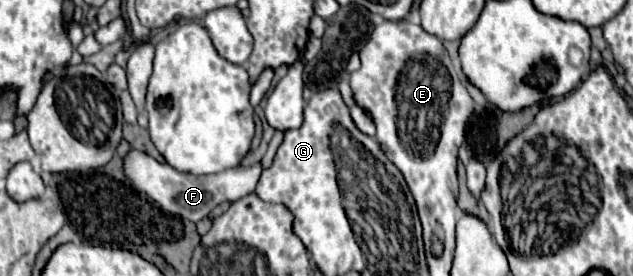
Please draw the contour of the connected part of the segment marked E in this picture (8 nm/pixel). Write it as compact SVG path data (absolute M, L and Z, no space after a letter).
M386 20L374 28L370 40L360 50L360 60L360 70L350 74L350 88L354 100L376 124L376 140L382 152L404 174L410 192L416 200L422 228L454 228L460 214L460 208L456 204L456 160L458 148L464 142L466 122L474 112L474 104L458 72L454 70L442 40L428 34L418 24Z

